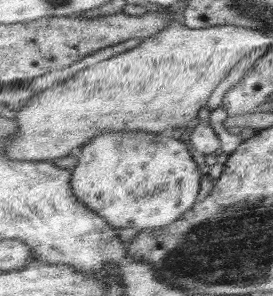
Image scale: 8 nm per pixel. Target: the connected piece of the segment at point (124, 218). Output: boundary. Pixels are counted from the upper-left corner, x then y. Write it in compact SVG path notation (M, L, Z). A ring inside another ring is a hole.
M108 131L86 145L82 145L76 154L78 164L71 172L70 187L74 196L89 211L106 219L114 229L144 229L167 227L170 223L181 219L197 203L200 192L202 171L194 162L189 149L186 149L186 139L170 139L159 133L146 133L146 131Z

